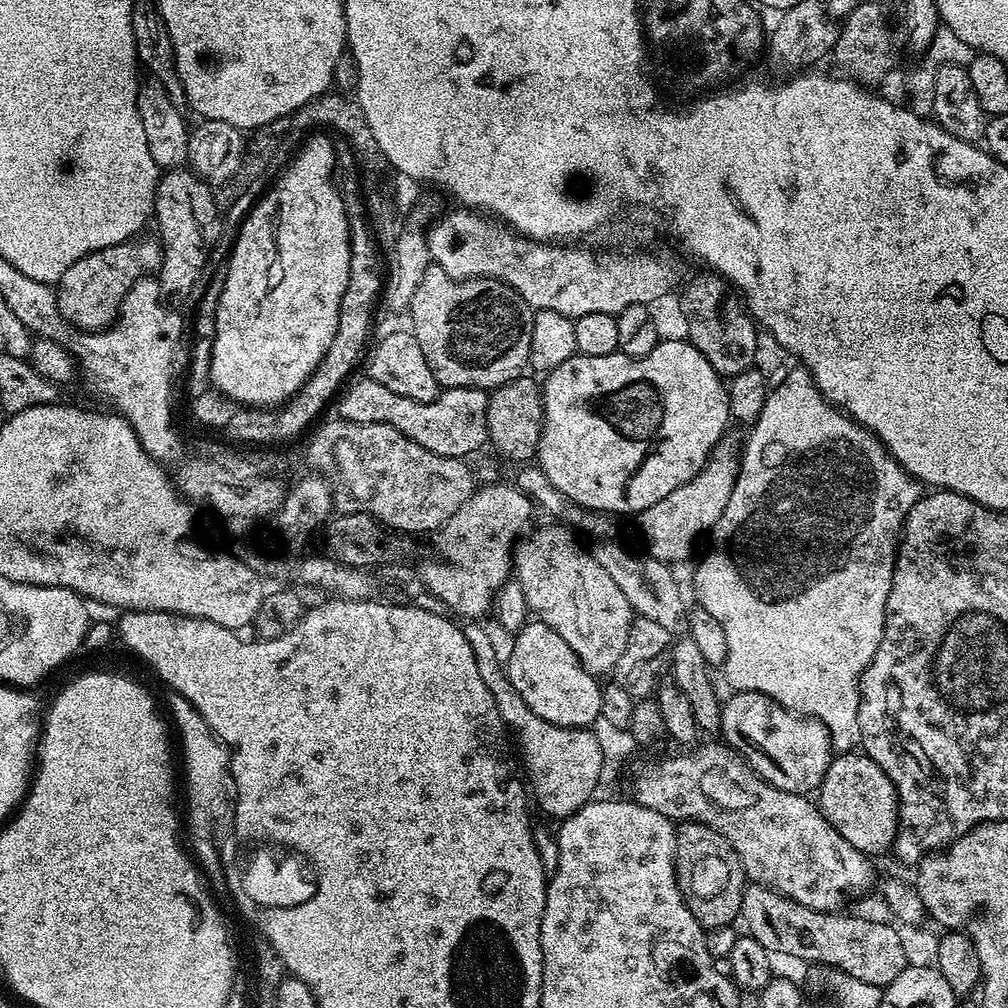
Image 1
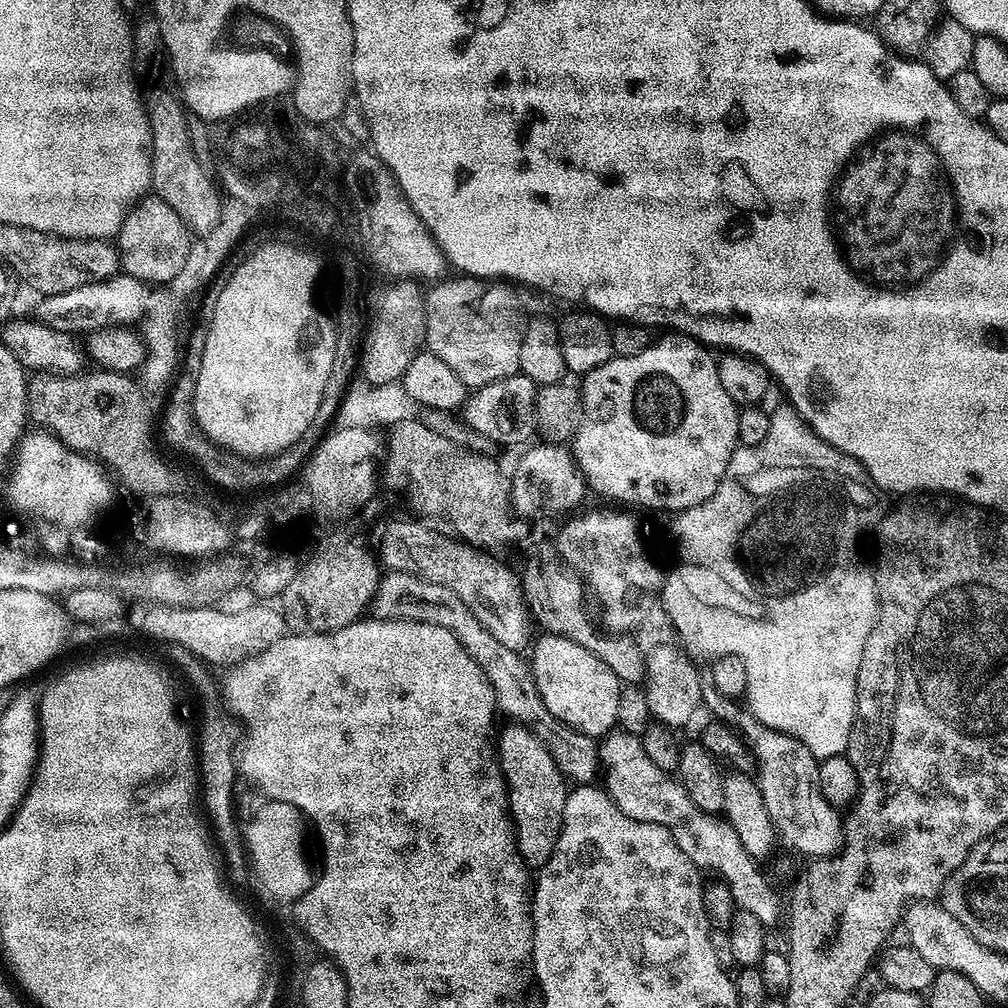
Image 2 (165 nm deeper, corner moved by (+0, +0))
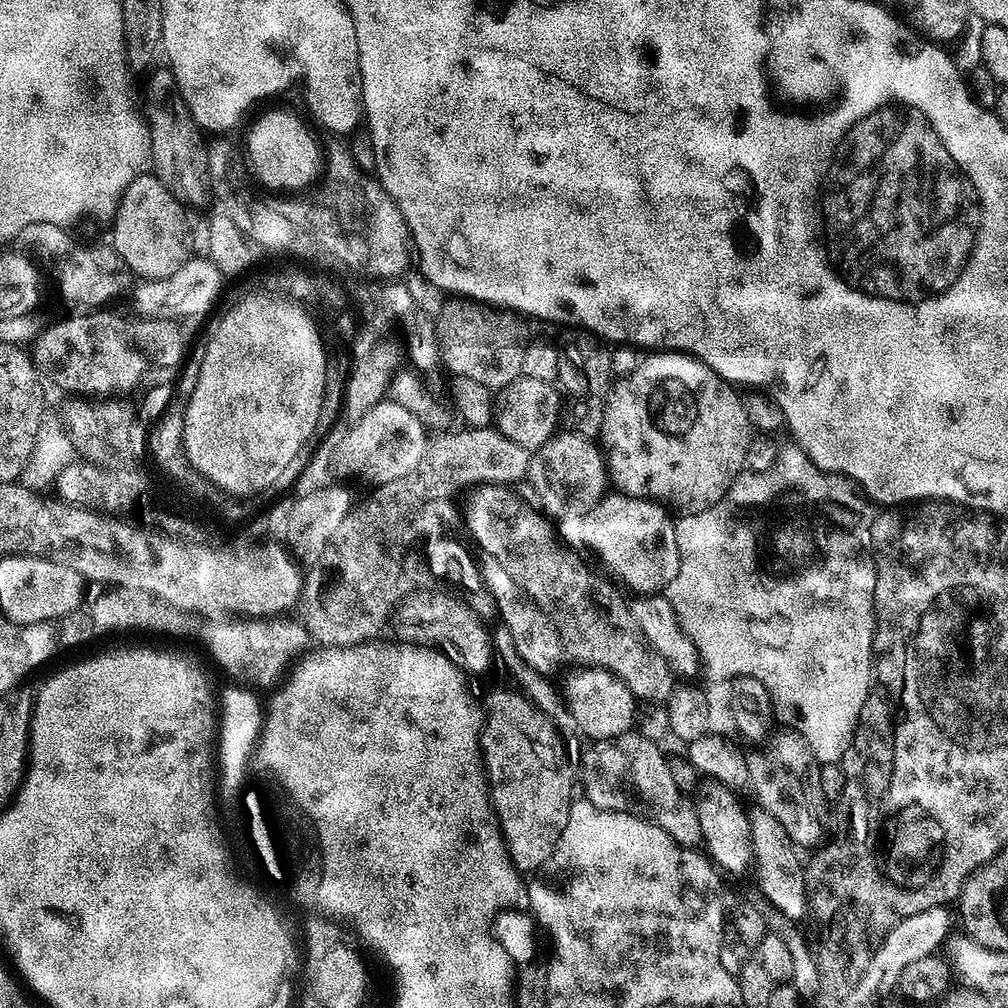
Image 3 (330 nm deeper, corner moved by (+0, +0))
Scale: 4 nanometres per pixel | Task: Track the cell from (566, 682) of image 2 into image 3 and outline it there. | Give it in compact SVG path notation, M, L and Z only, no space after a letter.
M581 667L576 671L580 672L569 678L562 695L563 702L568 705L570 714L574 714L581 733L597 741L633 731L638 720L638 701L632 691L617 676L601 668Z

